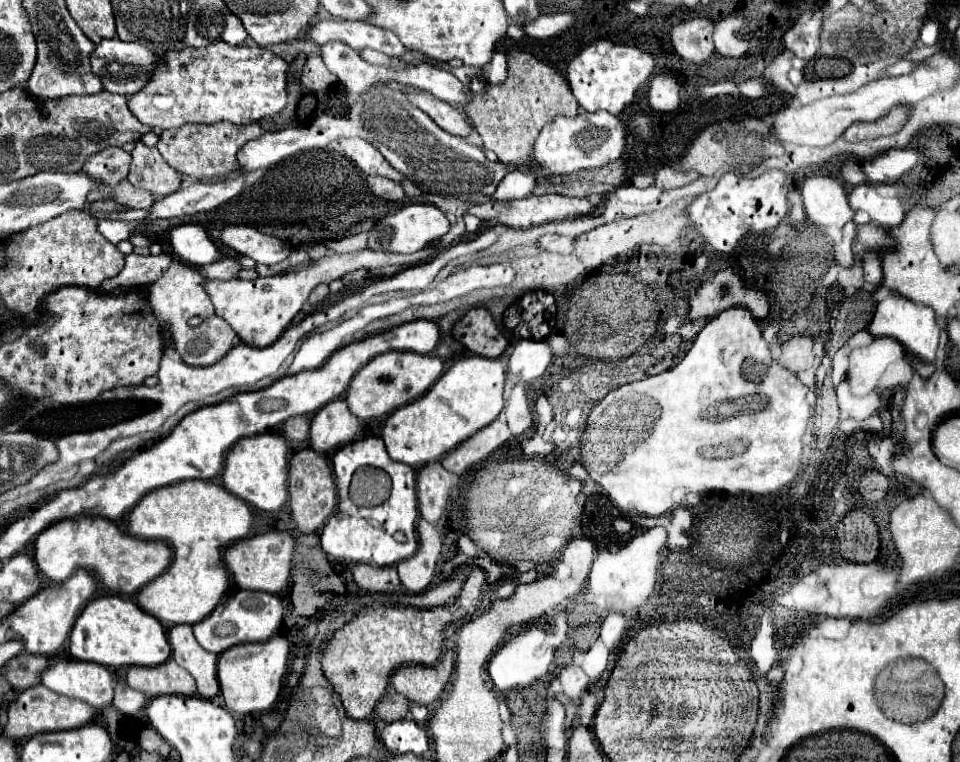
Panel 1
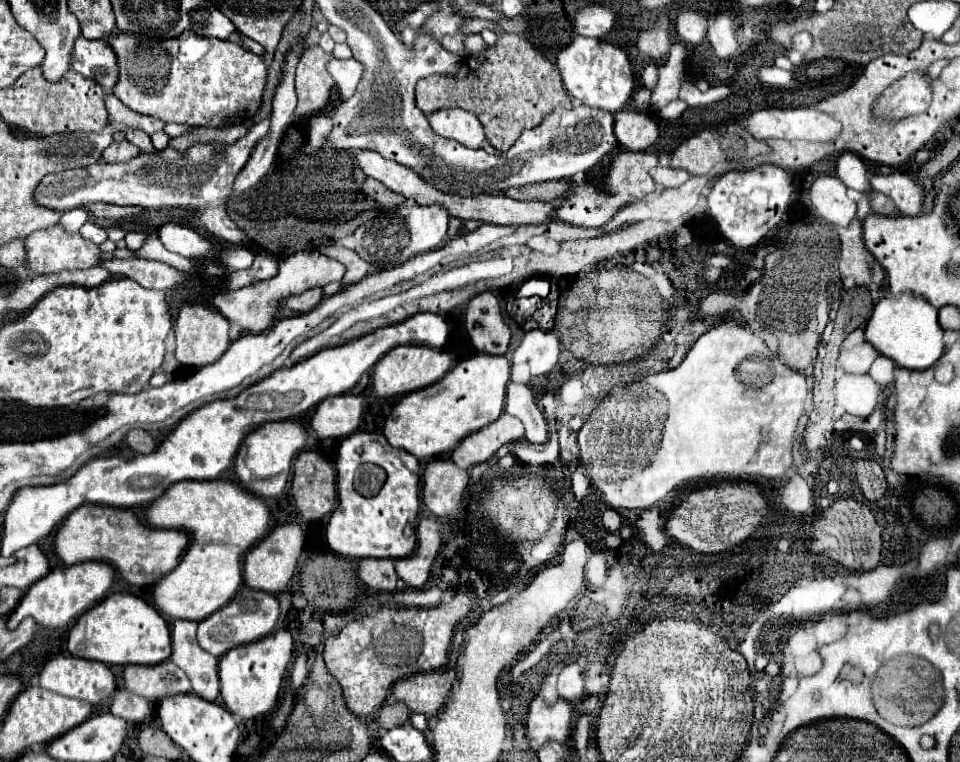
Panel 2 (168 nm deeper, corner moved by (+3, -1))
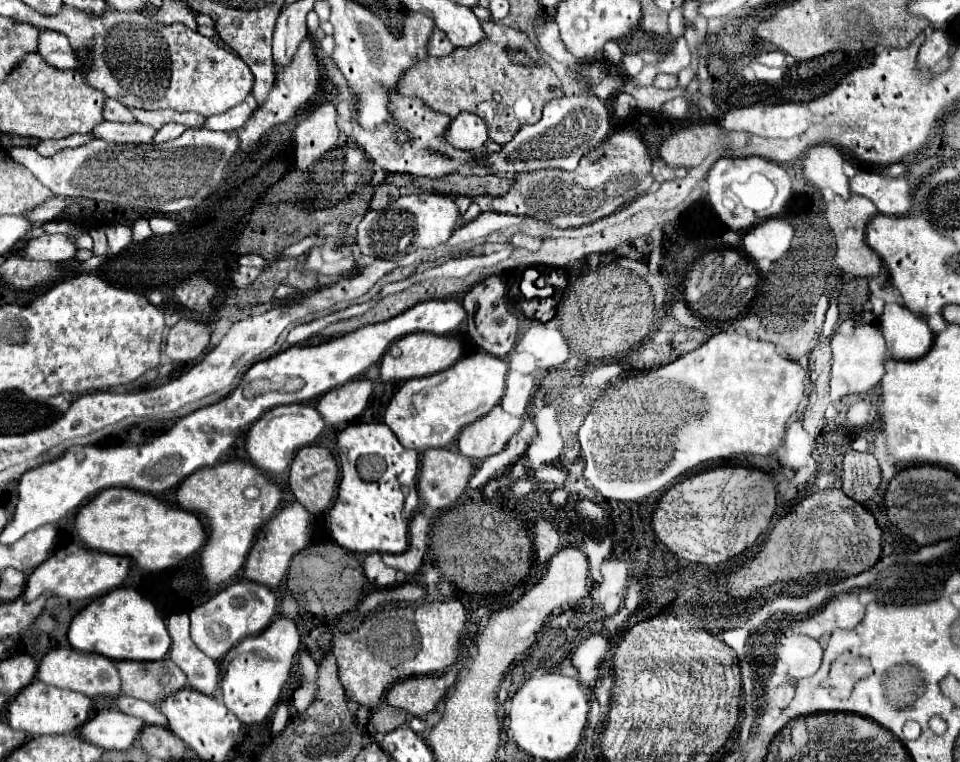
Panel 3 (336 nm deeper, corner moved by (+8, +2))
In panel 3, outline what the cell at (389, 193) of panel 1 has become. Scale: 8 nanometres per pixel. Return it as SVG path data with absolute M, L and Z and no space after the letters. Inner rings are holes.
M378 184L378 186L374 186L370 208L374 208L374 210L386 208L390 202L394 202L398 198L400 198L400 188L396 188L392 184Z

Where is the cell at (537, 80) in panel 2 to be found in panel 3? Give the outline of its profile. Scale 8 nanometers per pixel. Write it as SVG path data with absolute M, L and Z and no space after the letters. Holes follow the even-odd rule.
M484 22L484 40L470 48L456 48L450 56L428 58L418 64L404 80L400 80L398 92L402 96L420 98L434 112L456 116L458 112L472 112L480 116L488 126L488 136L496 144L506 144L524 124L538 122L542 108L552 98L564 96L558 76L542 60L538 48L524 32L508 28L500 22ZM508 50L522 50L524 54L536 54L532 64L516 64Z

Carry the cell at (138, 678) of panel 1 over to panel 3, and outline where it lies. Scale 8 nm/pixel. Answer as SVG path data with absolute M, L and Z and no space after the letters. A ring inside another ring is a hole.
M170 658L156 662L120 660L116 662L116 668L122 678L122 694L154 704L186 686L184 672L180 672L180 668L172 664Z

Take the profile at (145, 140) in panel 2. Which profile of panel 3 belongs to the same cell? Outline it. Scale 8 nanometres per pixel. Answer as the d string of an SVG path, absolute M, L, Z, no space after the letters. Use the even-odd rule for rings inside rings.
M108 98L106 104L104 104L104 120L120 122L120 124L132 124L134 116L130 114L130 110L126 106L122 106L120 102Z

